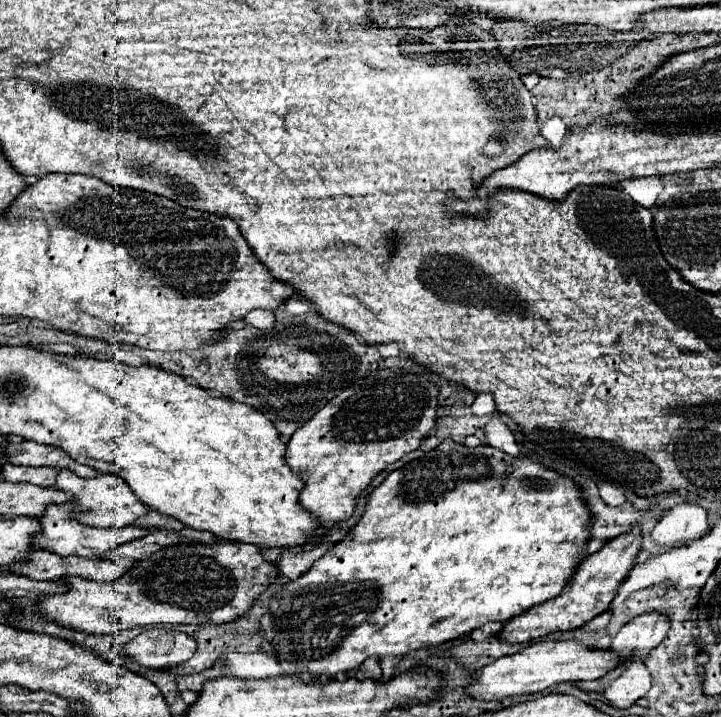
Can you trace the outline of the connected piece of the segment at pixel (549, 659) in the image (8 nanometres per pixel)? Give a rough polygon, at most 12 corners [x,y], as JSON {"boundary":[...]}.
{"boundary":[[540,640],[484,666],[468,694],[500,700],[598,680],[612,648]]}

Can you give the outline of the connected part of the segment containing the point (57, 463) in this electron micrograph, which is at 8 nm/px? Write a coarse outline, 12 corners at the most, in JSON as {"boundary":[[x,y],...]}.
{"boundary":[[38,442],[8,444],[8,462],[66,468],[94,478],[98,470]]}

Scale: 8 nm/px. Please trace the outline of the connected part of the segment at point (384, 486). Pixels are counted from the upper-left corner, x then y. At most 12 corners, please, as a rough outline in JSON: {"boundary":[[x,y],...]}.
{"boundary":[[454,440],[282,586],[336,676],[562,594],[580,488]]}

